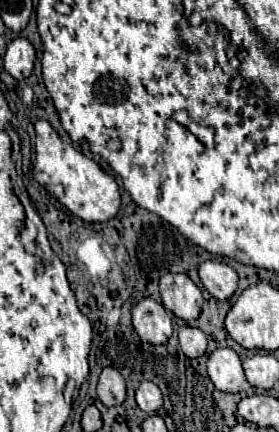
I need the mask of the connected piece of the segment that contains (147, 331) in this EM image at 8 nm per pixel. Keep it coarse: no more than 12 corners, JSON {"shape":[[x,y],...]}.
{"shape":[[152,298],[132,308],[136,334],[150,344],[172,336],[172,318]]}

